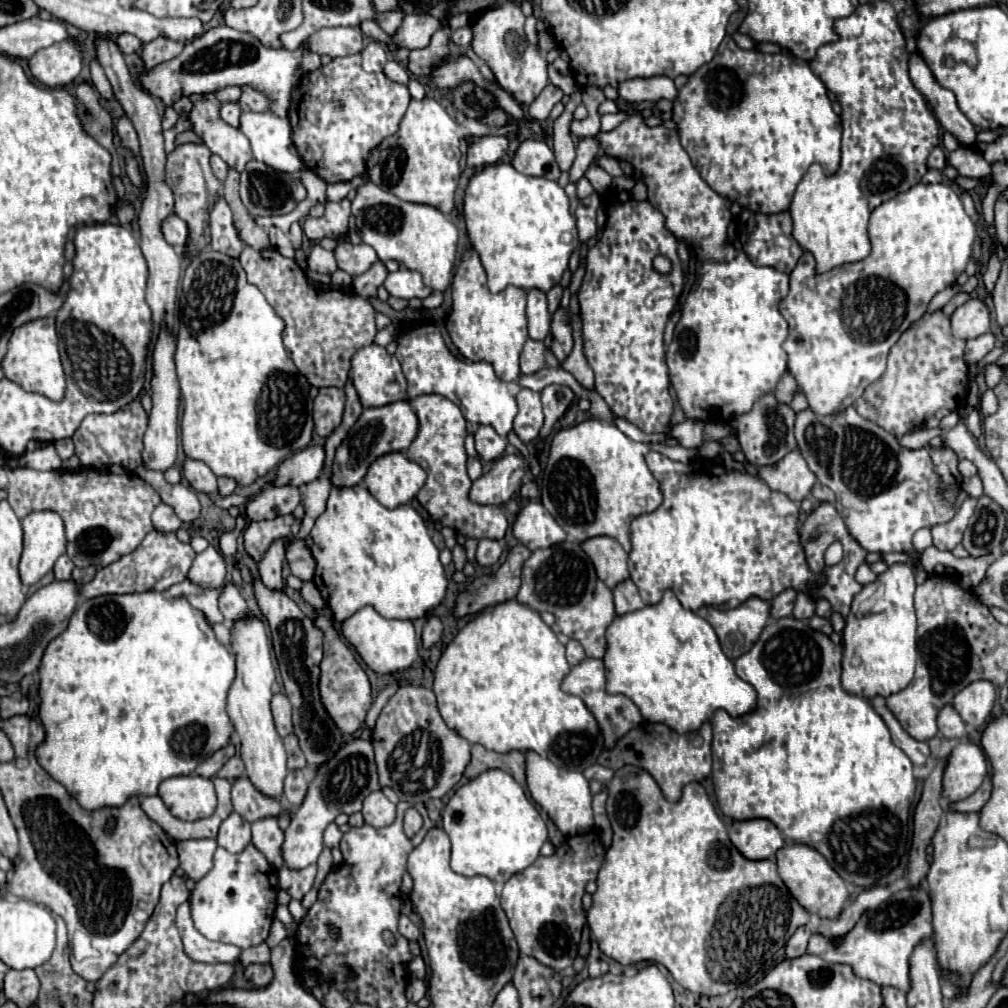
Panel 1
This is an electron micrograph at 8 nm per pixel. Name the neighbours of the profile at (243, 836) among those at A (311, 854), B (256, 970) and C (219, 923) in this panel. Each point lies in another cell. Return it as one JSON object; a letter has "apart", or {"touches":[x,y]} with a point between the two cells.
{"A":"apart","B":"apart","C":{"touches":[231,851]}}

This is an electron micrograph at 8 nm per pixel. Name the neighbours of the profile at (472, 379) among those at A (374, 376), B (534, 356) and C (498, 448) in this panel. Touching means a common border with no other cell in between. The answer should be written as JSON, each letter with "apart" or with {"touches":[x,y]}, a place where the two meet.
{"A":{"touches":[403,374]},"B":"apart","C":{"touches":[493,428]}}

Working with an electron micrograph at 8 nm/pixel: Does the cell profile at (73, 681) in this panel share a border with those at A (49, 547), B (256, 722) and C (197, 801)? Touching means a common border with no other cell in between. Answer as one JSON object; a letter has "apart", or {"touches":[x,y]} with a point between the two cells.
{"A":"apart","B":{"touches":[228,690]},"C":{"touches":[171,777]}}

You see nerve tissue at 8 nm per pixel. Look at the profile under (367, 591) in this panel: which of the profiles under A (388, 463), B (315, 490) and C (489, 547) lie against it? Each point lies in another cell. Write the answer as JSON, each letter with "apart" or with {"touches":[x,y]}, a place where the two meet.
{"A":{"touches":[380,502]},"B":{"touches":[320,514]},"C":"apart"}

